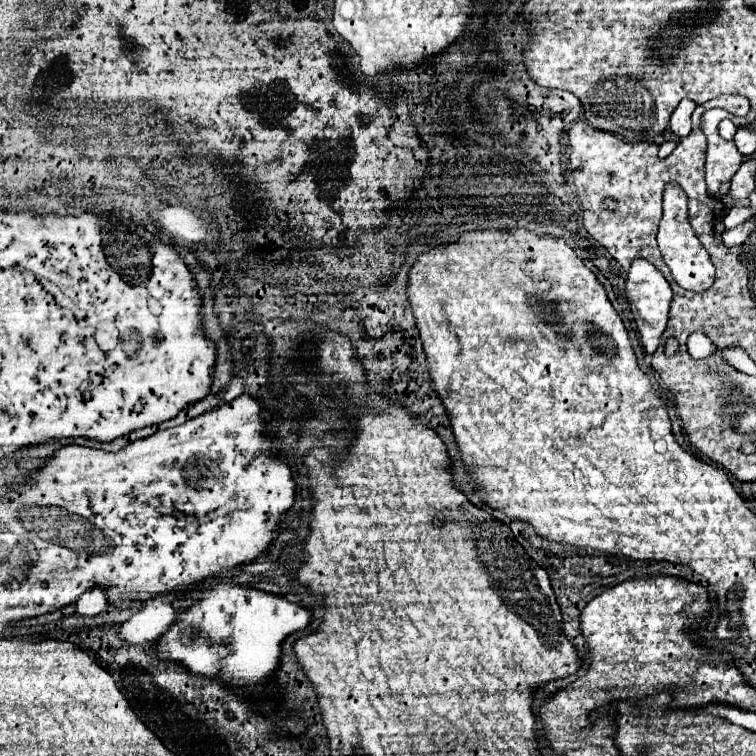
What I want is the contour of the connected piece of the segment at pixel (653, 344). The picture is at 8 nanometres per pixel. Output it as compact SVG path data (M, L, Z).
M637 258L633 260L631 268L629 268L629 276L627 276L627 284L625 284L625 292L627 292L627 300L629 300L629 308L635 316L635 324L637 330L641 334L641 342L647 350L647 354L653 354L659 346L661 334L667 328L667 320L669 320L669 304L671 304L671 286L669 282L663 278L663 274L647 260Z

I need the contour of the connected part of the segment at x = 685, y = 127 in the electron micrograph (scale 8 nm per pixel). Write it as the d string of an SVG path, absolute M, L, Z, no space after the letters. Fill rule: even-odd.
M683 100L683 102L677 106L677 110L673 112L669 126L671 126L671 130L673 130L677 136L681 136L681 138L683 138L683 136L689 136L693 110L695 110L693 100Z

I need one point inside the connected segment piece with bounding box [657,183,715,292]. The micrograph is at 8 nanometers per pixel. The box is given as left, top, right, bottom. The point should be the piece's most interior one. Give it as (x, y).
(689, 263)

